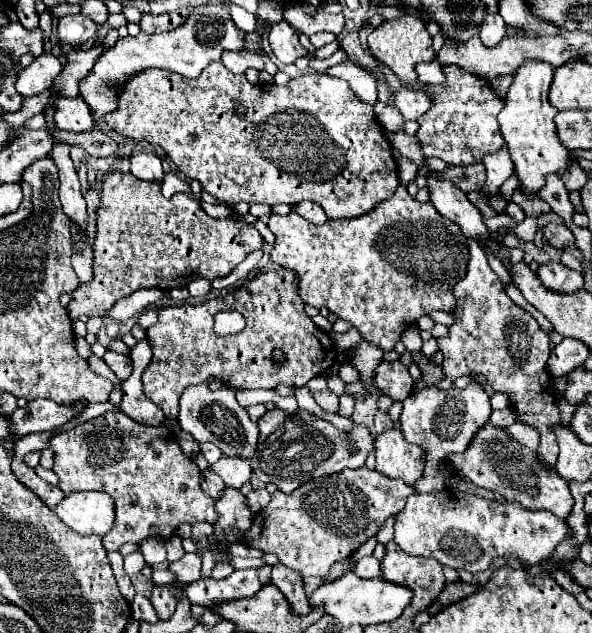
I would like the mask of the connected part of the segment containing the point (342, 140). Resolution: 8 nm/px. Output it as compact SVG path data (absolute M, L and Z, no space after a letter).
M222 62L208 64L208 68L204 68L204 72L194 80L186 80L184 76L178 76L174 72L168 72L168 70L152 68L152 70L136 74L132 80L128 80L128 84L124 86L124 92L120 94L118 110L106 114L104 122L110 128L114 128L116 132L120 132L124 138L146 140L154 146L160 146L182 174L186 174L192 180L200 180L202 188L206 192L210 192L218 202L226 202L226 204L248 202L248 204L268 204L268 206L274 206L274 204L290 204L292 206L292 204L298 204L302 200L312 200L324 208L324 212L330 220L332 218L336 218L336 220L360 218L360 216L372 212L372 208L376 204L380 204L380 200L388 200L388 196L392 196L396 186L400 184L398 172L396 172L398 164L394 158L392 144L386 136L386 130L378 122L372 106L360 102L352 94L350 86L344 80L338 80L338 78L332 78L326 74L304 74L304 76L292 78L286 86L276 86L276 84L250 84L244 74L236 76L236 74L228 72Z

